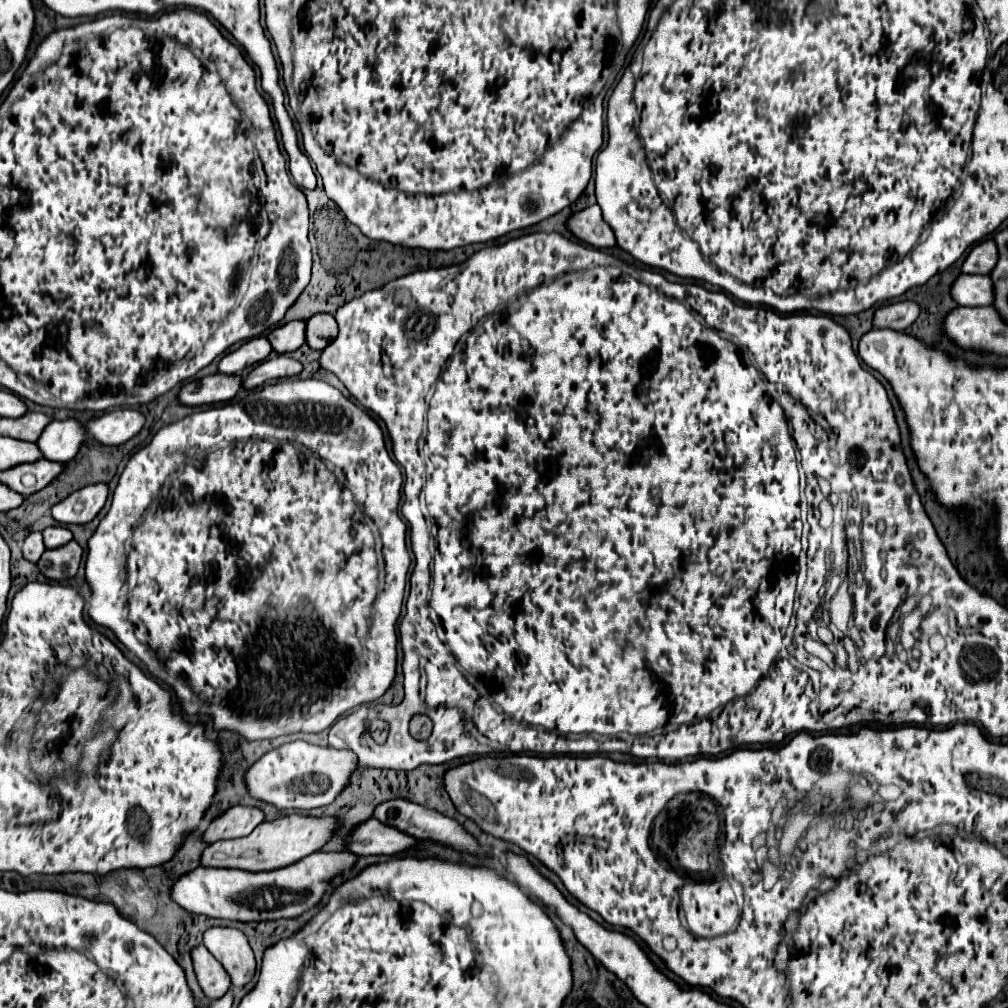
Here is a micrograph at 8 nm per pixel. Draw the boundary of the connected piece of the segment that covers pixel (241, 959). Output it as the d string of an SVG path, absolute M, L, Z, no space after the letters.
M210 928L204 934L204 946L222 962L232 978L232 986L246 986L256 974L254 952L246 936L236 928Z

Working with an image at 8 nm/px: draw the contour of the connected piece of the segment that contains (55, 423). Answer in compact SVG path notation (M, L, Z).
M76 418L52 420L36 442L48 460L70 462L86 440L86 426Z

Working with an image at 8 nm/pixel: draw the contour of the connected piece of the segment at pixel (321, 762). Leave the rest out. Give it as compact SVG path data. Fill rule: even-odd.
M296 740L266 752L256 762L256 766L252 766L252 770L246 774L246 782L248 782L248 792L254 798L270 802L276 808L312 810L334 802L336 796L350 784L350 778L358 768L360 766L352 750L336 750L330 746L324 748L324 746L308 744L304 740Z

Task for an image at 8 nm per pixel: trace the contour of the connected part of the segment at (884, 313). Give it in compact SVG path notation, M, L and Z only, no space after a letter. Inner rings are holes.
M912 300L894 302L888 306L882 306L876 310L874 316L874 328L894 328L894 330L906 330L920 314L920 306Z

